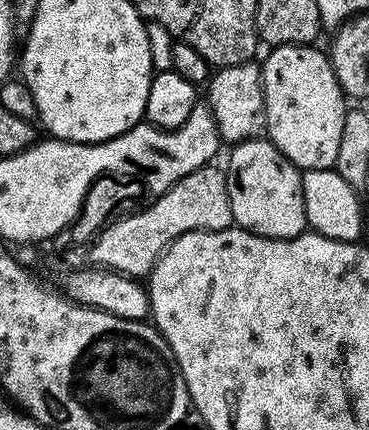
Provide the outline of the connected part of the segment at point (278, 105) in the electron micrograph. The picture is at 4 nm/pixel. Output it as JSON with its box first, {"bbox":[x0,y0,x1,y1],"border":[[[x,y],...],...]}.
{"bbox":[260,44,348,170],"border":[[[280,44],[269,49],[270,52],[266,56],[266,61],[261,61],[260,71],[262,74],[262,97],[264,98],[264,106],[266,107],[266,131],[270,143],[274,144],[280,150],[280,154],[284,154],[284,158],[288,158],[300,170],[324,170],[325,168],[333,168],[336,162],[336,153],[340,150],[340,134],[344,127],[344,118],[348,111],[348,100],[344,95],[340,82],[334,73],[334,67],[330,64],[329,55],[325,51],[322,52],[318,46],[308,44]]]}

